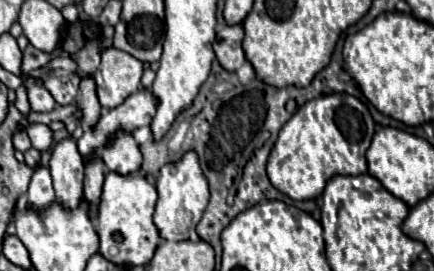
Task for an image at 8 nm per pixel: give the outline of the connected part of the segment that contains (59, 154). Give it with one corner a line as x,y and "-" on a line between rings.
72,137
60,139
56,143
50,159
50,173
54,181
56,199
62,201
64,207
76,207
82,199
84,161

